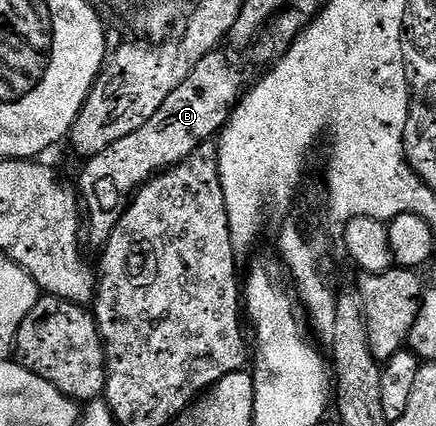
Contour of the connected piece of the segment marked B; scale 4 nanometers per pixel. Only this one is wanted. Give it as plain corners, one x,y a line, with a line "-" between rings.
222,52
204,56
204,60
188,72
188,80
160,104
160,112
156,112
152,120
136,128
136,132
128,132
124,140
116,140
116,144
104,148
104,152
85,159
83,166
86,167
76,181
76,190
84,207
84,230
89,245
91,242
97,248
105,247
135,194
151,178
178,166
192,156
196,148
221,135
243,94
242,74

